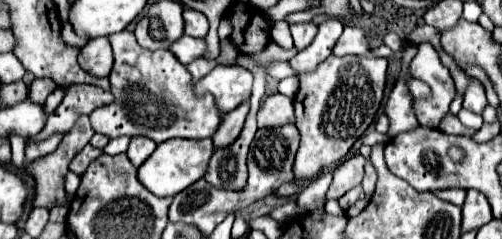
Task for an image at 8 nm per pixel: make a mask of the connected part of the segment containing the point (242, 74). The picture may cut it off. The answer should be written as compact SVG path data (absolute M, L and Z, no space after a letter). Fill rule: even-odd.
M237 64L233 66L215 66L207 76L195 84L195 92L201 96L211 92L217 100L221 112L229 112L241 102L249 100L253 86L253 74Z

